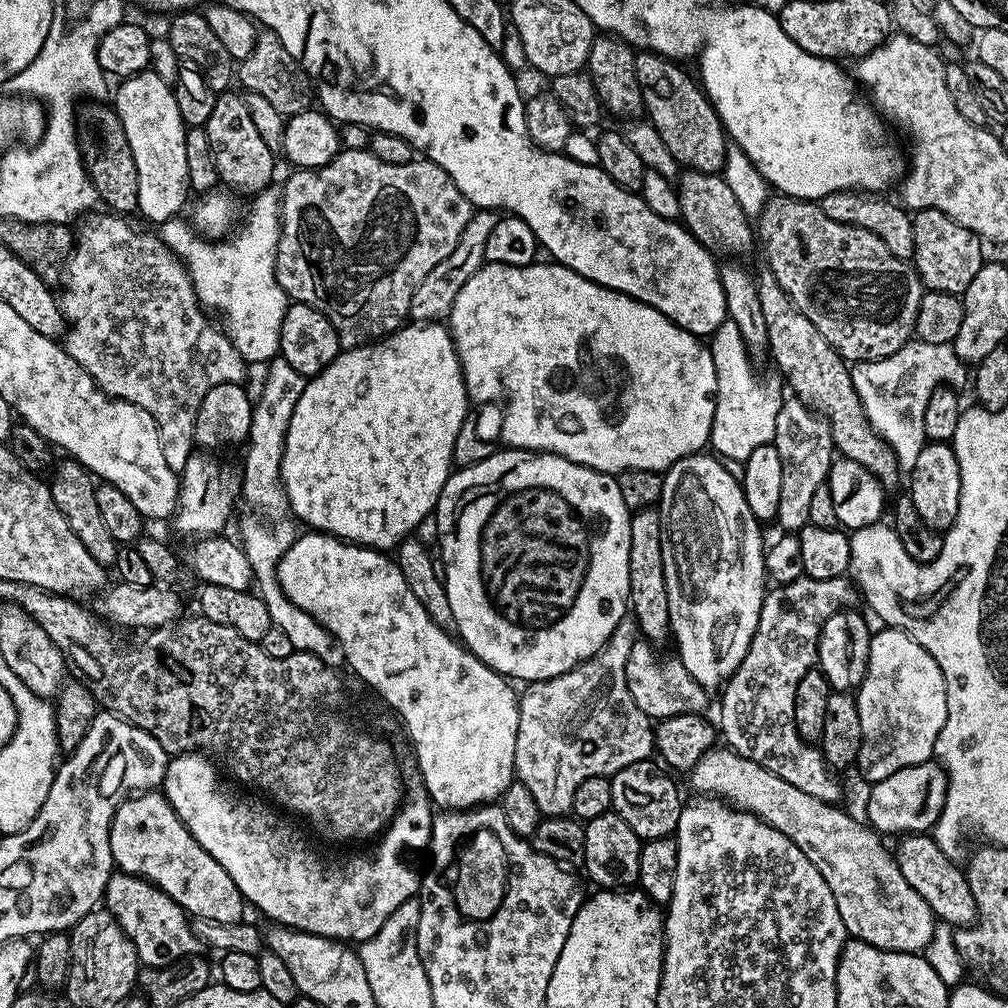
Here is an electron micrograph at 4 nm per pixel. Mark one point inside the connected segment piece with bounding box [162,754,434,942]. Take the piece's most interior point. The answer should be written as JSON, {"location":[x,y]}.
{"location":[271,862]}

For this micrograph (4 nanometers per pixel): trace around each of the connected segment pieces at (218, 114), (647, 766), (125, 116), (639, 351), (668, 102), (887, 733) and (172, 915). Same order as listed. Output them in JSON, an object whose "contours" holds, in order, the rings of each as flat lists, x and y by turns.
{"contours":[[[235,90,219,93,214,102,214,110,203,128,210,134,210,150,214,154,214,166,218,170,223,187,233,188,228,189,233,193,255,194,273,183,272,175,276,172,277,157,258,135,241,93,238,94]],[[655,759,634,762,610,777,612,782,612,811,624,819,640,841,672,836,678,826,682,799,669,773]],[[149,70,147,72,140,72,137,76,130,76,119,81,120,89,115,89,114,107,118,118,122,122,122,126,126,130,126,142,130,142,130,154,134,154,134,166,138,166,138,212,139,215,144,215,146,219,153,220,156,226,164,223,165,220,170,220,181,215,180,207,184,204,184,199,190,196,190,189,188,186,188,175,186,174,186,125,179,113,178,102,176,101,176,93,173,85,167,84,156,74]],[[535,262,519,268,505,264,485,263,458,290,458,298,454,298,454,306,446,317,446,327,456,343,456,353,462,366,464,385,468,391,469,401,484,404,487,400,508,399,508,413,504,416,504,425,500,428,500,436,509,448,525,448,528,452,552,452,555,456,566,458,575,464,593,468,599,472,619,474,626,470,650,470,663,473,674,462,683,456,695,456,700,448,709,443,716,409,716,375,712,353,704,348,697,337,682,330,670,318,666,318,658,310,648,304,627,296,625,292,616,292,612,288,603,288,593,280,587,280,565,264]],[[641,51,636,57,636,73,638,86,642,90,642,102,646,118,662,134,662,142,666,142,666,150,674,154,676,163,693,172,719,173,726,162,726,154,730,141,724,131,724,123,716,113,716,107,709,102,703,87,695,79,692,80,683,72,681,65,666,56,659,56,657,52]],[[881,627,872,637,870,642,870,658,868,659,868,669,866,670,866,678,860,684,858,691,855,693,856,705,858,706,858,718,862,718,862,750,858,754,856,764,862,775,868,779,868,782,875,782,882,778,890,778,890,774,894,774,898,770,902,770,906,766,914,766,921,764,927,760,933,759,936,751,936,739,942,730,942,726,946,722,946,714,948,707,946,706,946,682,942,670,938,666,938,662,934,662,934,658,930,658,930,654,918,642,914,642,912,636,908,636,900,628]],[[113,871,104,891,103,907,122,926,122,930,134,942,141,965,146,968,166,966,183,956,195,956,201,951,202,941,195,927,191,928,190,917,156,885,143,876,131,876,129,872]]]}

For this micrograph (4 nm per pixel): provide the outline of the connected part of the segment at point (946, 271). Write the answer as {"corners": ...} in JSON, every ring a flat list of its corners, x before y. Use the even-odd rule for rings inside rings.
{"corners":[[933,208,919,209,912,216,914,230,914,254,911,263,919,274,925,289,930,292,955,292,963,294,970,282,974,282,974,274,986,262,986,256,980,247,982,241,966,226,958,226,954,218,942,214,942,210]]}

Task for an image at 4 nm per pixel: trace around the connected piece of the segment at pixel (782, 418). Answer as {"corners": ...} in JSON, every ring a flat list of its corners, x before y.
{"corners":[[785,399,778,410,778,422,774,422,772,443,776,445,778,458,782,458,782,494,778,497,775,523,781,524,785,533,796,534,809,524,810,502,818,486,826,483,834,459,828,421,801,400]]}

